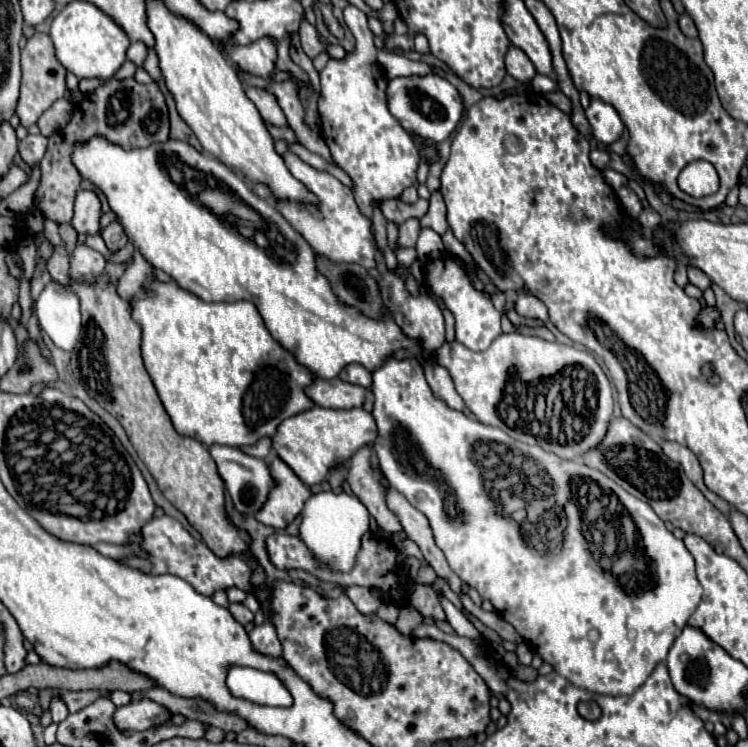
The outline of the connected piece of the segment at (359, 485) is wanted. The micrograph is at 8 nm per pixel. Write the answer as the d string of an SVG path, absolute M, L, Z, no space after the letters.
M362 448L352 456L348 470L350 490L366 504L370 516L378 522L378 526L386 532L400 532L402 526L392 510L386 506L386 488L382 486L382 472L372 466L372 448Z

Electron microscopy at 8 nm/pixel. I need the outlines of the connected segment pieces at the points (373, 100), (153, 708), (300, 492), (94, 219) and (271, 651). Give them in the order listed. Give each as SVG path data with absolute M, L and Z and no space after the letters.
M344 8L344 22L356 38L356 50L346 60L328 60L320 72L318 112L322 118L322 136L334 156L334 162L354 180L354 196L362 214L372 214L372 202L400 198L402 190L416 184L418 148L412 136L390 114L386 104L386 78L376 60L376 46L368 30L368 16L354 8Z
M140 700L132 702L128 706L120 706L114 714L114 722L120 730L150 730L154 726L166 724L172 718L172 714L154 700Z
M278 456L272 458L268 466L274 478L274 490L270 490L270 498L266 498L266 506L258 510L256 520L266 526L284 528L300 514L304 502L312 496L312 492Z
M82 190L76 194L72 226L84 236L100 232L100 200L92 190Z
M270 622L254 626L254 630L248 632L248 638L252 642L252 648L258 654L264 654L270 658L284 658L282 656L282 644L276 636L276 628Z

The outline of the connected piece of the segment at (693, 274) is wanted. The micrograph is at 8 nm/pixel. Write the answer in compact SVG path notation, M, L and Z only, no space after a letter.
M688 268L688 278L690 278L690 284L694 284L694 286L698 286L700 290L706 290L706 288L710 288L710 278L706 276L706 274L702 274L700 270L696 270L696 268Z

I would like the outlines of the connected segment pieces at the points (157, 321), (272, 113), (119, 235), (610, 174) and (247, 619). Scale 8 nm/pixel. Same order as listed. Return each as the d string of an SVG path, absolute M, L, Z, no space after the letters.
M152 280L148 286L144 286L142 294L138 296L132 296L130 298L130 306L132 306L132 318L142 326L142 358L144 358L144 366L158 390L158 396L168 412L168 416L172 418L172 424L176 428L178 434L184 434L184 436L192 436L196 438L198 442L206 444L206 446L212 446L212 444L226 444L226 446L244 446L244 444L250 444L254 446L260 438L268 436L272 438L278 430L278 426L286 420L286 418L292 418L294 414L300 414L300 412L306 412L310 408L314 408L316 404L308 398L306 394L306 388L314 382L314 374L302 366L296 358L292 358L294 354L288 352L278 340L272 338L272 334L268 332L268 328L264 326L264 320L262 316L258 314L256 306L248 300L238 300L238 302L204 302L202 298L198 298L196 294L184 290L176 280L168 280L168 282L162 282L162 280Z
M248 88L246 94L248 94L248 98L256 104L256 108L258 108L260 114L262 114L262 118L264 118L268 124L278 126L278 128L288 126L286 116L284 116L284 112L282 112L282 108L280 108L280 104L278 104L278 100L276 100L274 94L270 94L268 90L262 90L262 88Z
M118 222L108 224L108 226L102 230L102 238L104 238L108 250L120 250L120 248L124 248L124 244L128 242L128 238L126 238L126 234L124 234L124 230L122 230L122 226L120 226Z
M604 168L604 170L602 170L602 176L604 176L606 184L608 184L614 192L618 192L622 186L626 186L626 184L628 184L628 178L626 178L624 174L620 174L620 172L616 172L616 170L612 170L612 168Z
M230 604L228 610L230 610L230 614L232 614L242 626L246 626L246 624L250 624L250 622L254 620L254 614L252 614L244 604Z

